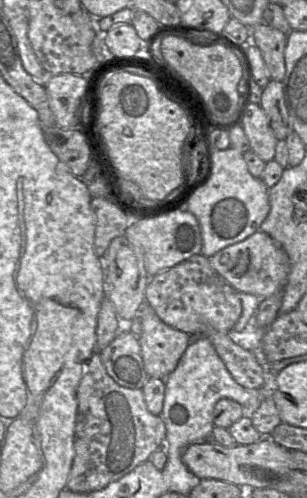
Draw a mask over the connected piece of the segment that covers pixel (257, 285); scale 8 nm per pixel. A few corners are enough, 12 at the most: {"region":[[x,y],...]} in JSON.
{"region":[[258,230],[209,258],[238,292],[283,290],[289,257]]}

